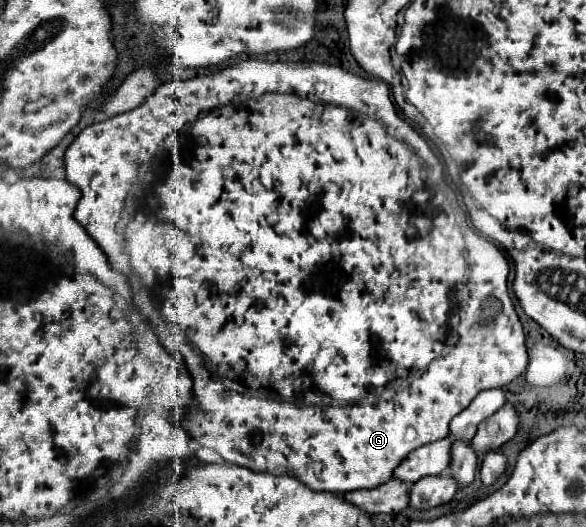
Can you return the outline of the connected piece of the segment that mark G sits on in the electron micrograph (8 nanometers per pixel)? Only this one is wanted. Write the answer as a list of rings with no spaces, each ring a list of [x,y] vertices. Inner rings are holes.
[[[248,59],[212,75],[194,77],[190,81],[164,83],[134,111],[110,117],[102,123],[88,125],[66,151],[64,157],[66,179],[82,191],[82,199],[78,201],[74,213],[76,221],[106,251],[114,269],[130,273],[128,253],[124,251],[124,235],[118,233],[116,225],[124,211],[128,189],[138,181],[138,167],[142,163],[148,163],[164,145],[164,141],[174,131],[182,129],[186,123],[190,123],[188,125],[190,147],[194,149],[196,145],[198,159],[168,159],[166,163],[168,169],[164,179],[156,181],[154,185],[160,211],[152,213],[148,211],[148,215],[142,215],[142,219],[138,215],[138,219],[132,221],[126,229],[126,245],[130,251],[130,263],[136,273],[152,269],[154,275],[162,281],[162,285],[168,285],[168,295],[162,303],[162,313],[172,325],[166,323],[166,319],[162,319],[162,313],[156,307],[140,307],[140,309],[154,323],[160,343],[170,353],[176,351],[184,357],[186,367],[194,379],[194,395],[200,407],[198,411],[186,415],[184,427],[198,445],[210,447],[216,453],[220,453],[222,459],[240,467],[248,467],[252,471],[268,471],[274,475],[292,473],[296,479],[300,479],[306,487],[314,491],[348,493],[356,489],[372,489],[386,483],[392,477],[394,467],[402,463],[402,459],[410,451],[426,443],[444,439],[448,435],[448,423],[452,421],[452,417],[464,411],[480,391],[504,387],[508,385],[508,381],[512,381],[526,369],[528,363],[526,337],[522,331],[522,323],[514,311],[514,303],[508,295],[508,283],[506,283],[510,269],[508,259],[493,242],[474,233],[466,225],[466,221],[458,217],[458,223],[464,231],[462,235],[460,227],[454,221],[454,215],[450,215],[448,202],[456,200],[454,196],[457,195],[446,179],[443,162],[436,152],[428,147],[428,142],[400,116],[391,99],[388,85],[380,79],[358,77],[336,65],[286,63],[286,61],[266,63]],[[452,312],[456,312],[454,316],[459,318],[459,324],[456,331],[451,327],[448,335],[446,329]],[[174,325],[180,329],[180,335],[174,333]],[[190,343],[212,363],[224,361],[226,365],[230,365],[232,377],[238,379],[248,389],[234,391],[226,387],[224,381],[220,381],[210,373],[204,357]]]

